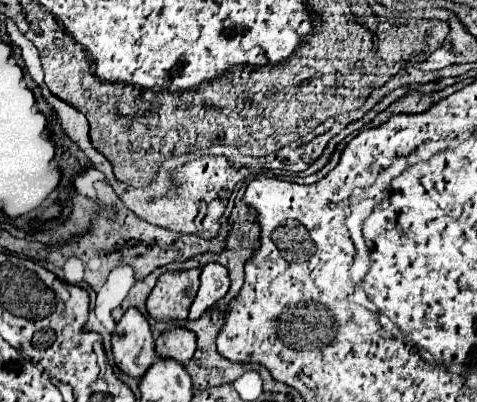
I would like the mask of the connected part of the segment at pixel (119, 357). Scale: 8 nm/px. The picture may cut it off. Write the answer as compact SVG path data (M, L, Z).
M129 308L113 332L113 358L117 368L133 378L141 378L157 360L155 340L145 316Z

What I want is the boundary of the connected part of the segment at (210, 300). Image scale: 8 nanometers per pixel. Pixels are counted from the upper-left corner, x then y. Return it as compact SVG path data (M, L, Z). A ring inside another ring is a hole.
M207 264L201 272L201 286L195 296L195 302L189 310L189 320L197 320L207 312L217 300L221 300L229 290L229 276L227 268L221 264Z

